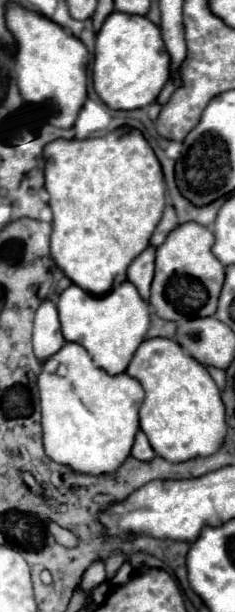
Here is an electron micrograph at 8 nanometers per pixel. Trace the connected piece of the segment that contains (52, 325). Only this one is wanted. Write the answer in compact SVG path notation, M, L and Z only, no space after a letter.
M45 299L39 309L35 311L35 325L33 325L33 351L39 361L51 357L65 345L65 337L61 335L61 323L57 305Z

